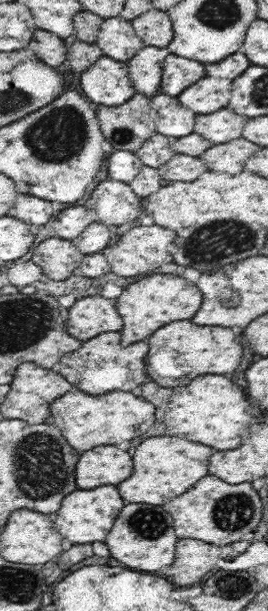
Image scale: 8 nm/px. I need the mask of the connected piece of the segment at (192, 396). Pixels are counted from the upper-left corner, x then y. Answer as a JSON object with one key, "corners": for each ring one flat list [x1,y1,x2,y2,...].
{"corners":[[205,374,195,378,189,386,175,392,167,404,165,426,171,436,187,438,205,446,213,446,215,450,235,450,247,440,247,398,241,386,233,384,229,378,219,374]]}

